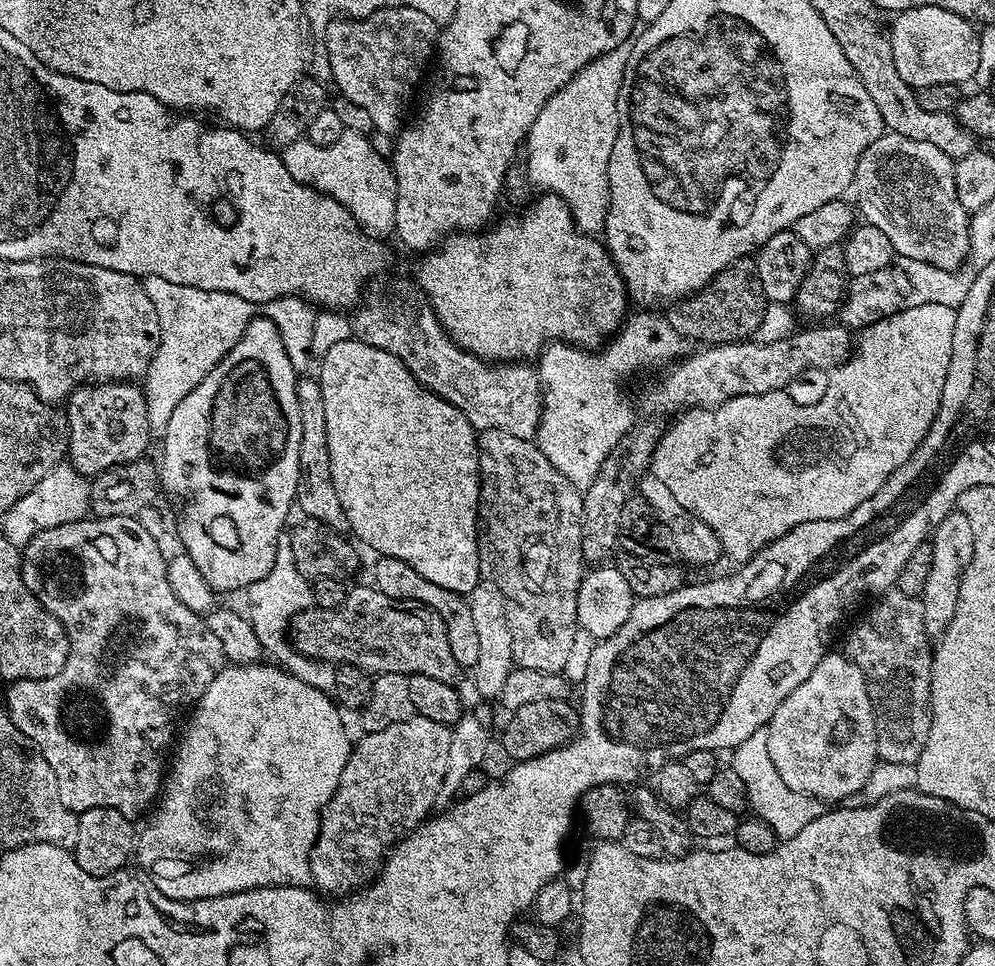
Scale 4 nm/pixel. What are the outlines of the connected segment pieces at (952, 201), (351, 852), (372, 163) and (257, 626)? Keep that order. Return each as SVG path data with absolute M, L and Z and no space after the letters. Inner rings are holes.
M885 131L858 158L850 192L856 195L854 208L863 223L878 226L890 238L897 257L930 262L951 272L967 258L970 213L958 202L954 190L954 162L938 146Z
M415 715L380 731L365 733L365 737L353 745L351 758L339 778L338 789L320 814L319 832L311 848L312 884L321 893L330 892L338 896L371 883L379 873L386 847L398 844L431 815L435 802L439 801L448 768L451 734L449 725Z
M344 131L338 142L331 146L314 146L307 138L299 138L292 144L287 144L282 150L286 170L300 184L308 184L319 192L325 192L334 198L356 219L356 223L369 234L391 233L396 226L396 179L392 173L392 165L387 159L380 157L380 152L368 141L369 137L363 132Z
M281 539L270 574L266 574L266 578L258 578L258 582L250 585L246 589L246 596L248 596L246 615L250 626L254 626L254 634L258 634L258 642L262 642L265 653L271 656L272 652L271 659L279 667L302 682L314 686L314 690L334 693L336 668L333 665L325 664L323 660L310 660L308 657L300 655L292 647L289 637L286 635L293 618L307 608L313 607L312 586L305 576L298 574L298 566L294 566L294 550L291 539Z

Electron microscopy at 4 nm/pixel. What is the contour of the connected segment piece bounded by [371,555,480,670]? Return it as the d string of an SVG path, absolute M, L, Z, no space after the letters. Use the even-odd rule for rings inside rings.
M377 555L375 559L376 561L372 564L371 580L374 587L382 594L386 594L386 598L418 602L437 612L446 626L446 638L450 646L450 654L454 654L454 662L458 662L461 669L475 669L480 651L478 650L478 634L474 627L474 617L470 614L467 599L454 590L446 590L434 582L426 582L426 578L422 578L422 574L418 574L418 570L414 570L414 566L406 566L406 562L402 562L402 558Z

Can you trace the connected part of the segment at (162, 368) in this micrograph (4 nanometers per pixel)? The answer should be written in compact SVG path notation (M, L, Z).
M143 277L146 298L154 302L158 310L160 345L142 377L146 398L146 414L152 436L163 437L170 426L170 414L222 362L222 358L240 341L246 326L254 318L254 306L246 298L238 298L233 292L198 290L194 286L178 286L178 282L166 282L166 278Z

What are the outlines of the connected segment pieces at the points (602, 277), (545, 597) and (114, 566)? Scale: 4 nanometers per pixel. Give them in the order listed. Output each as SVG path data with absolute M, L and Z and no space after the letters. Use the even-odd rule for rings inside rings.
M540 194L539 197L537 195L520 213L522 213L521 216L508 216L505 220L500 221L497 219L487 230L454 232L451 236L444 237L437 247L419 257L420 277L418 277L418 283L420 289L424 291L428 305L432 308L432 313L436 315L438 322L459 348L466 349L470 354L477 356L479 360L489 362L531 361L531 356L532 359L539 357L540 353L544 351L546 342L575 344L576 347L585 350L596 350L607 345L609 343L608 336L614 335L619 330L620 323L623 322L624 315L628 312L628 304L630 305L628 288L624 284L622 274L616 268L616 263L612 260L612 255L608 253L607 247L595 235L581 232L580 227L576 225L570 214L566 202L557 196Z
M484 430L477 433L480 474L480 505L476 511L476 541L478 542L478 562L483 579L490 581L498 590L502 590L504 599L508 601L508 621L510 622L510 638L514 650L513 665L526 670L563 673L564 667L578 627L576 607L578 606L578 590L586 575L586 561L582 554L582 530L584 529L584 498L581 489L574 486L564 474L556 470L535 441L517 438L504 430Z
M98 516L66 522L62 526L50 526L50 530L36 532L34 538L30 538L30 542L23 545L22 548L20 557L22 578L30 591L36 595L40 605L50 614L54 614L54 618L58 618L58 622L62 622L62 626L68 635L68 657L66 658L66 666L62 666L62 670L58 670L58 674L54 674L50 678L11 681L7 685L8 708L6 708L6 714L14 722L14 726L18 726L18 730L22 730L22 734L26 734L26 738L32 740L36 749L46 758L46 762L50 762L50 770L54 770L54 778L58 778L58 798L62 798L62 806L66 806L74 814L95 808L113 808L124 816L136 818L139 812L147 810L148 803L150 803L150 808L150 805L162 791L166 765L170 760L170 749L173 747L174 737L178 732L178 724L176 728L175 720L180 715L183 717L189 709L199 702L202 694L206 694L206 686L210 686L210 682L214 682L216 675L226 666L222 642L218 638L218 634L213 634L210 631L207 619L201 613L189 610L187 606L180 606L176 603L174 590L170 590L168 574L164 569L166 552L163 552L160 547L162 547L161 541L154 539L147 532L146 526L142 526L139 518L134 516L102 518ZM131 616L140 623L140 637L136 640L136 649L129 654L128 661L117 672L112 672L107 676L100 669L100 659L104 656L104 647L108 644L108 635L123 620L128 620Z

